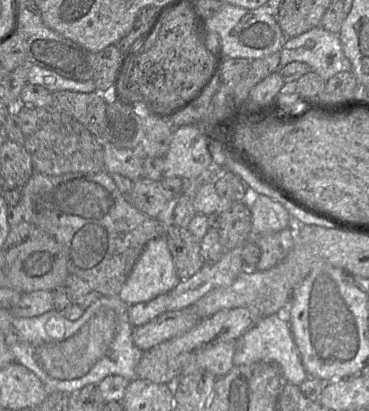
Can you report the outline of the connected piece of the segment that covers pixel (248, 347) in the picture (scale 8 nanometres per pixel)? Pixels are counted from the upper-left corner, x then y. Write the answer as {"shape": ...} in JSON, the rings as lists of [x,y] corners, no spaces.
{"shape":[[[287,307],[281,309],[277,314],[262,316],[254,326],[239,337],[235,341],[236,350],[233,357],[233,364],[234,366],[238,366],[255,362],[274,363],[279,367],[285,382],[299,386],[309,375],[295,345],[289,323],[284,321],[283,314],[286,311]]]}

